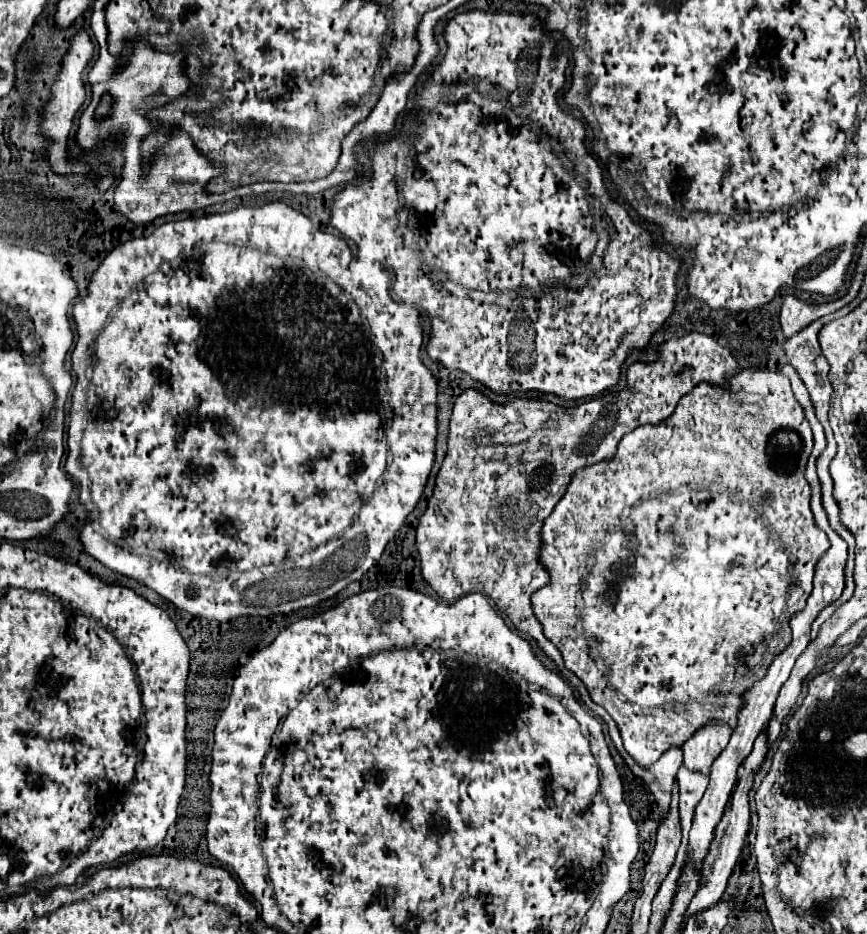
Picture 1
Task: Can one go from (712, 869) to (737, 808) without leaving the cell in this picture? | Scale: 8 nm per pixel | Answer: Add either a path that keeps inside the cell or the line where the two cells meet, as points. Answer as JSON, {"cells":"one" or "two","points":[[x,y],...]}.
{"cells":"one","points":[[713,869],[740,818]]}

